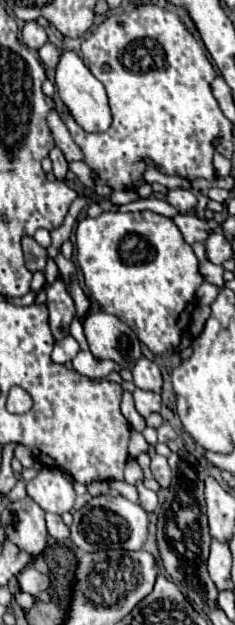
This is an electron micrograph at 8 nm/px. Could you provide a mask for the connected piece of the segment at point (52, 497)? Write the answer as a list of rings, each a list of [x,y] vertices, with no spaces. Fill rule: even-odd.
[[[44,467],[32,481],[26,481],[26,493],[48,513],[66,513],[74,507],[74,487],[56,467]]]

